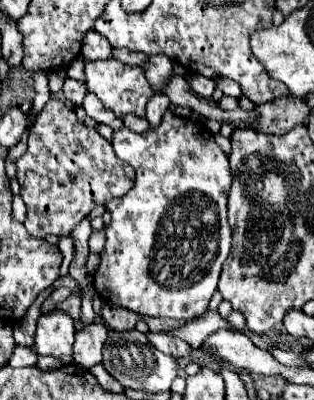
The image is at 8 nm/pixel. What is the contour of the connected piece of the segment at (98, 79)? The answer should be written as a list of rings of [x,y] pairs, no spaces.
[[[114,57],[104,59],[104,61],[86,61],[86,85],[88,85],[88,91],[94,93],[120,119],[126,113],[134,113],[138,117],[144,117],[146,103],[154,95],[154,91],[150,89],[150,83],[144,77],[144,71],[140,67],[124,65],[122,61],[118,61]]]

